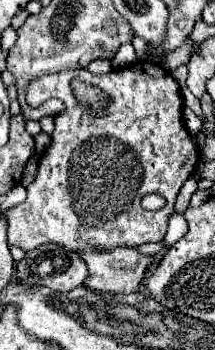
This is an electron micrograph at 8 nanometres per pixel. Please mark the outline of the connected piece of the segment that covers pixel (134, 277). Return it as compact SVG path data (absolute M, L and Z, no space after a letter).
M129 247L113 251L83 251L79 255L89 267L89 277L83 285L93 291L133 293L151 263L151 257Z

